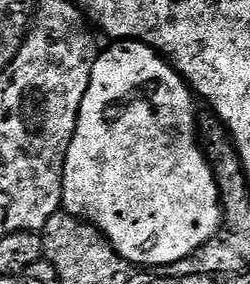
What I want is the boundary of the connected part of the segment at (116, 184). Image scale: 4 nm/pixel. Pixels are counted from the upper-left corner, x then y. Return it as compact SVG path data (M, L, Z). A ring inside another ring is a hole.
M119 40L107 51L100 53L95 59L89 84L85 96L81 100L79 109L79 119L73 140L67 149L65 164L63 165L63 204L62 209L73 217L99 229L100 235L115 249L115 253L128 264L134 264L139 268L150 268L153 266L168 266L174 262L180 262L183 258L190 258L196 250L218 235L221 223L224 221L221 209L221 195L219 183L215 180L215 172L204 147L201 145L201 138L195 135L195 102L196 95L190 86L183 81L175 67L152 46L146 46L143 42L133 42L130 40ZM187 150L187 166L179 159L179 154Z

